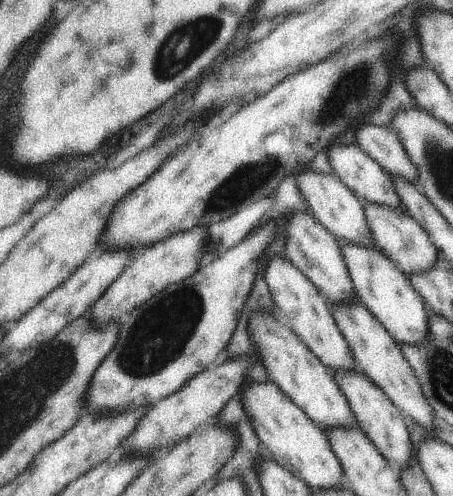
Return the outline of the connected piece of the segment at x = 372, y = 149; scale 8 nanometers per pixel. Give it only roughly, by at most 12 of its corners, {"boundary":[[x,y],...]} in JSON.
{"boundary":[[369,121],[358,147],[389,174],[415,184],[418,171],[395,130]]}

